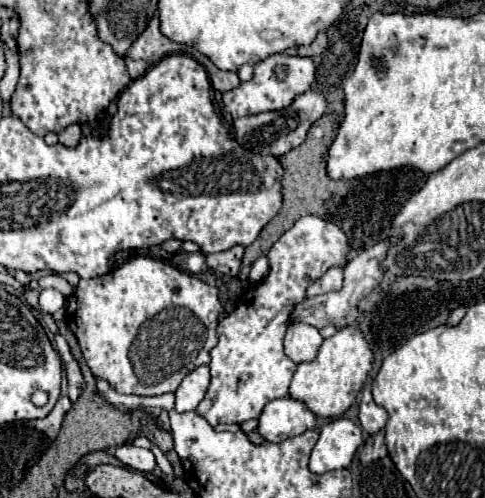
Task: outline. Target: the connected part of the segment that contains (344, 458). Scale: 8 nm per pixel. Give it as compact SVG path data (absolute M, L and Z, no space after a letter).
M347 417L327 423L321 433L319 441L311 451L309 471L311 473L327 473L335 469L345 469L353 461L357 447L363 443L361 429Z

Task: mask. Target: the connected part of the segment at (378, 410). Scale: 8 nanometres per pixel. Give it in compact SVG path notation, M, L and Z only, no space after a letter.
M367 383L363 387L363 393L361 393L361 403L359 403L359 421L361 421L361 427L367 431L367 433L377 433L385 427L387 423L387 411L379 405L375 405L373 397L371 397L371 383Z

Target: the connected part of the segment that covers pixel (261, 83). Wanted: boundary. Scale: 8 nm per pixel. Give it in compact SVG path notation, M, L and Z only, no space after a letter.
M277 53L255 65L255 75L251 81L241 83L235 91L223 93L223 103L233 119L257 115L263 111L277 111L287 107L297 95L309 91L313 81L315 81L315 63L311 57L299 57L299 55L287 57L285 53Z

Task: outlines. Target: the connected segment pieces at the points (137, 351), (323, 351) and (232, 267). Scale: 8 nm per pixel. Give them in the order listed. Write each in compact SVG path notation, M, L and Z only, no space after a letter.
M133 257L125 265L117 267L115 271L111 271L103 277L81 279L79 285L77 285L77 291L67 301L65 321L67 321L69 329L73 331L73 335L77 337L81 351L83 351L83 357L85 357L89 369L93 371L93 375L107 379L111 383L111 387L115 387L119 393L125 393L125 395L165 395L165 393L173 393L187 373L191 373L199 365L209 365L209 351L217 345L217 323L219 323L221 311L223 311L223 305L219 301L217 287L211 287L211 285L203 283L201 279L189 275L187 271L181 271L181 269L177 269L177 267L173 267L165 261L159 261L159 259L153 259L153 257Z
M343 327L333 337L325 339L317 357L311 363L299 363L293 375L289 397L301 401L317 417L339 417L345 413L361 391L367 373L373 367L373 355L357 327Z
M231 247L231 251L223 251L219 255L207 255L207 265L223 275L239 277L241 259L243 259L243 247Z

